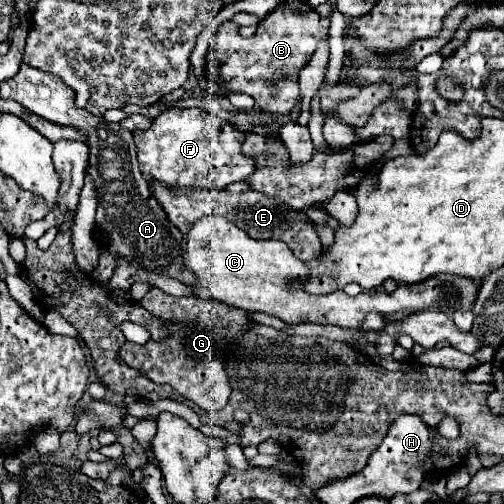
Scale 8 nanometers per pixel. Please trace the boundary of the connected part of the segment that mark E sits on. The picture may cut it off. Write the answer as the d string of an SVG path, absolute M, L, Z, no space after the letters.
M152 183L152 191L156 193L156 199L160 205L164 205L164 211L168 213L168 219L182 229L182 233L188 233L188 229L202 217L208 215L222 215L234 225L240 225L252 239L280 239L290 245L290 249L296 253L298 259L304 263L314 263L320 257L322 243L316 233L316 225L308 219L304 211L290 209L276 197L268 197L260 191L242 191L242 193L232 193L226 189L168 189L166 185L156 185Z

